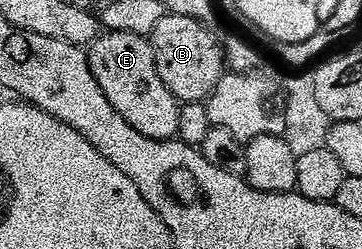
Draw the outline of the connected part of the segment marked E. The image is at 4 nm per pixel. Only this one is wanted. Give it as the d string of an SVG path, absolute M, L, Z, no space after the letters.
M108 31L100 34L94 43L86 48L89 69L101 85L105 97L109 97L109 105L137 129L150 139L171 141L179 134L179 100L165 89L165 81L161 81L161 73L157 73L157 61L153 61L153 49L150 38L133 33L117 33Z

